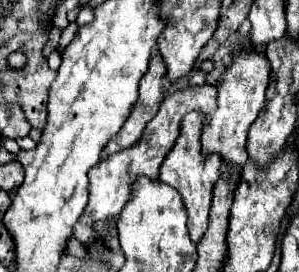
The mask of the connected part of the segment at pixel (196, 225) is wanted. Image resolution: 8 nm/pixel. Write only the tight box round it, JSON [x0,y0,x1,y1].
[159,112,221,242]

